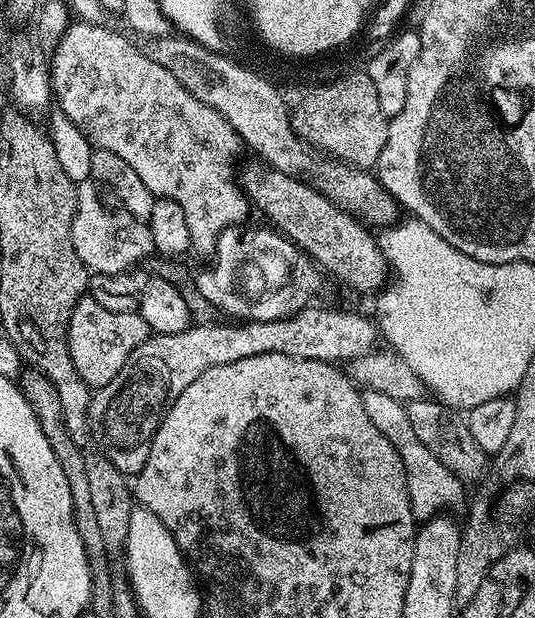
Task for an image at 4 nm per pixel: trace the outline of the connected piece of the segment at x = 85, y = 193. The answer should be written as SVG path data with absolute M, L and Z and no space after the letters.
M91 179L77 183L76 213L72 223L72 241L78 258L89 273L118 274L135 269L144 257L153 255L152 239L147 223L123 210L111 212L100 201L101 189Z

